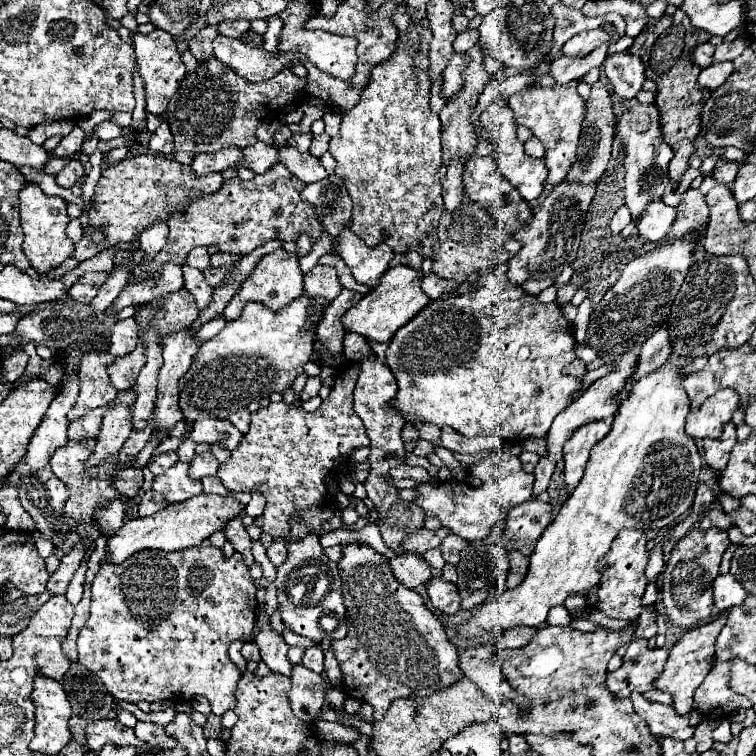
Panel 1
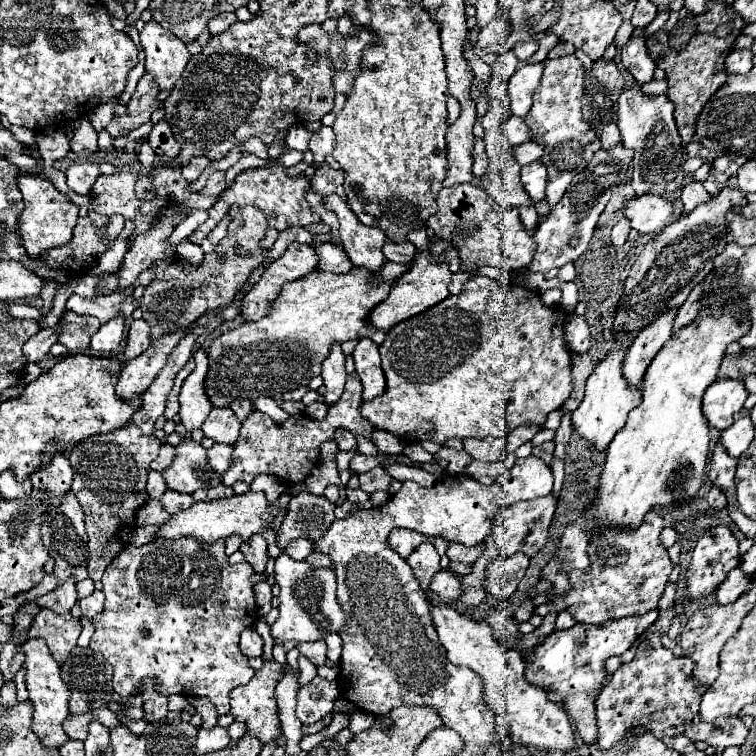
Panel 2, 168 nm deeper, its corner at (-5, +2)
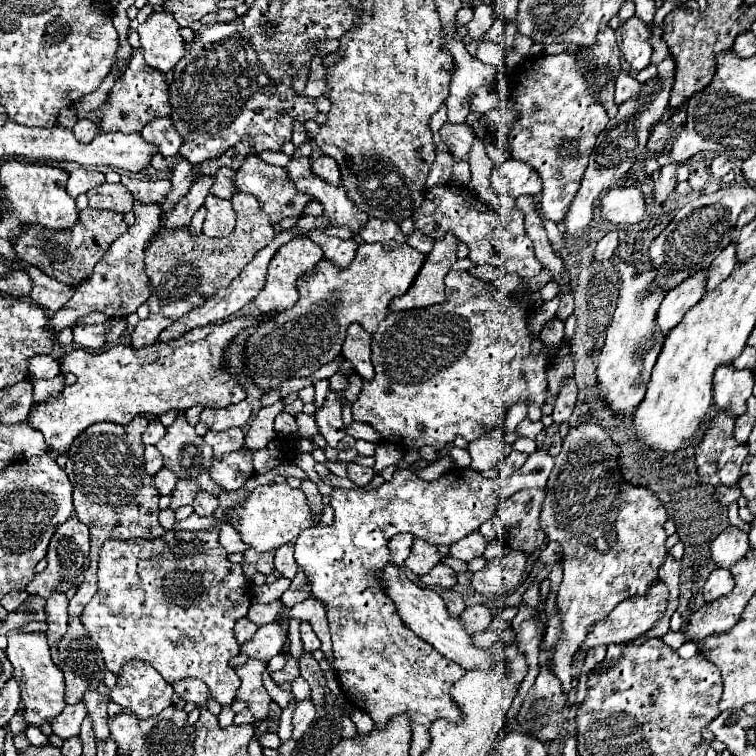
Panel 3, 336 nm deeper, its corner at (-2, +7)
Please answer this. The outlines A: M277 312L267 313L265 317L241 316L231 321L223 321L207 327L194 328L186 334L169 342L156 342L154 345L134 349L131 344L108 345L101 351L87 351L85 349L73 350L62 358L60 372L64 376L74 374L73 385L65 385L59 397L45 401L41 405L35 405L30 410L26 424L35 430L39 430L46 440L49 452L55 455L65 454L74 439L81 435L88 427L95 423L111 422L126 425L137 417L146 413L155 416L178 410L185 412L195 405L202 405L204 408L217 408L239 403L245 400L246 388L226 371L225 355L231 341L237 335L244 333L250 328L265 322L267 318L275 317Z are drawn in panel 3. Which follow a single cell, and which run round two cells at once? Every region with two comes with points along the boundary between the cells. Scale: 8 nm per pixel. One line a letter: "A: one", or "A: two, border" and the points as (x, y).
A: one

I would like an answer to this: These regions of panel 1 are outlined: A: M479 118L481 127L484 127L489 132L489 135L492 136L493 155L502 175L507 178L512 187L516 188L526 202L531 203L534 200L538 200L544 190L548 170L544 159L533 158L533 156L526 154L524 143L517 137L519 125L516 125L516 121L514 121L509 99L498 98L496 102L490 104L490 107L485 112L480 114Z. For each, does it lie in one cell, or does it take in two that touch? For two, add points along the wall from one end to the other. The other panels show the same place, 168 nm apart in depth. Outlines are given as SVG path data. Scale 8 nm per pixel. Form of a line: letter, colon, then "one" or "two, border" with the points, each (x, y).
A: one

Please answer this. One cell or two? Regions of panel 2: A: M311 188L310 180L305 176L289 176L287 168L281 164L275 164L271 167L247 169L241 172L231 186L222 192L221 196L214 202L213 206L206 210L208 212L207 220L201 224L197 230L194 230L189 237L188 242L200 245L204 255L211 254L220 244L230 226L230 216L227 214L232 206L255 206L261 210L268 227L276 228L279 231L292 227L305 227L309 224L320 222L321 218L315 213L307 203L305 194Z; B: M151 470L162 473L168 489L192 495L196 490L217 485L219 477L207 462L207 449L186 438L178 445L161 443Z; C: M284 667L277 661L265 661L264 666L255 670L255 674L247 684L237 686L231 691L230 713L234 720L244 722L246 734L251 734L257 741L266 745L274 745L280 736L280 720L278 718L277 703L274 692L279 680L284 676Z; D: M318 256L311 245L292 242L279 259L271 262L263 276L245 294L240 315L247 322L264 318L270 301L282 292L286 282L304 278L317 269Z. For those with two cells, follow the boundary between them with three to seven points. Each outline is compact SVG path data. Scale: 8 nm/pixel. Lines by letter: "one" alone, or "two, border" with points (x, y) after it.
A: two, border (227, 215), (201, 240), (200, 245)
B: two, border (176, 446), (174, 458), (161, 472)
C: one
D: one

